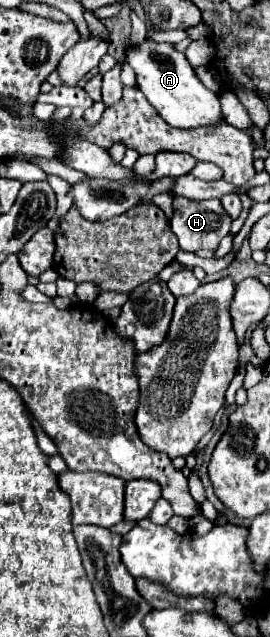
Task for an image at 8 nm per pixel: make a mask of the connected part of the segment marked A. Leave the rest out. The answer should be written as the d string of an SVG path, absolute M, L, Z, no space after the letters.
M145 42L139 48L127 46L125 60L137 72L137 86L153 104L157 114L175 128L199 128L199 126L217 126L223 120L219 94L211 92L197 78L193 68L189 66L185 54L177 52L173 44L155 44Z

